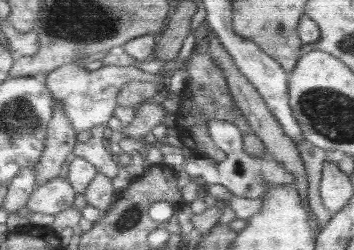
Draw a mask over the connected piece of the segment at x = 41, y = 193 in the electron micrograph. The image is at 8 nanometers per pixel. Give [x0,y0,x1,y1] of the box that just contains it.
[26,177,76,215]

